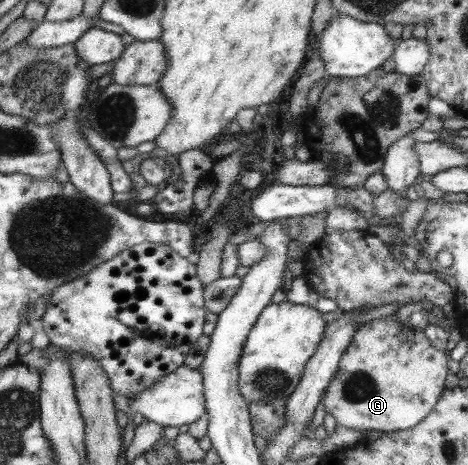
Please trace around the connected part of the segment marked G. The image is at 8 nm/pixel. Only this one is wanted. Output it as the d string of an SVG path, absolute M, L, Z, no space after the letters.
M394 314L369 320L357 327L348 349L341 355L336 374L325 387L322 407L340 427L360 432L382 430L382 433L410 429L433 410L445 390L444 377L448 373L446 361L448 357L426 341L422 330L400 324Z

